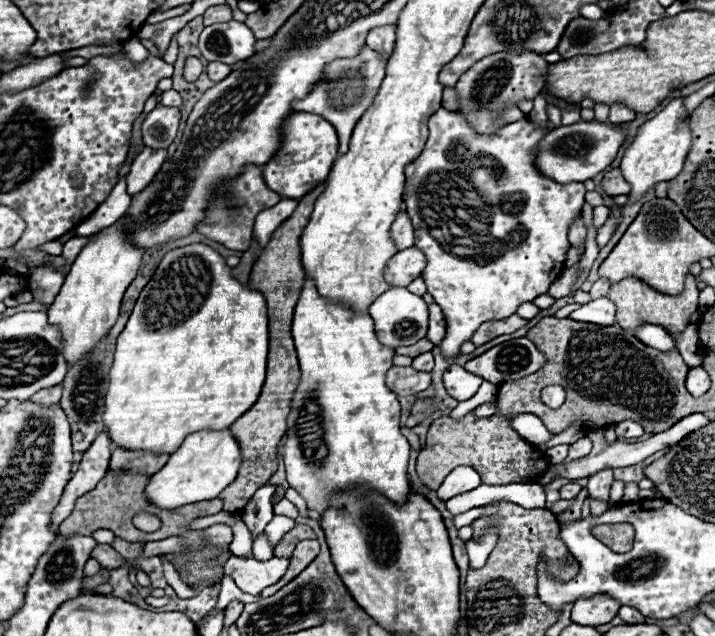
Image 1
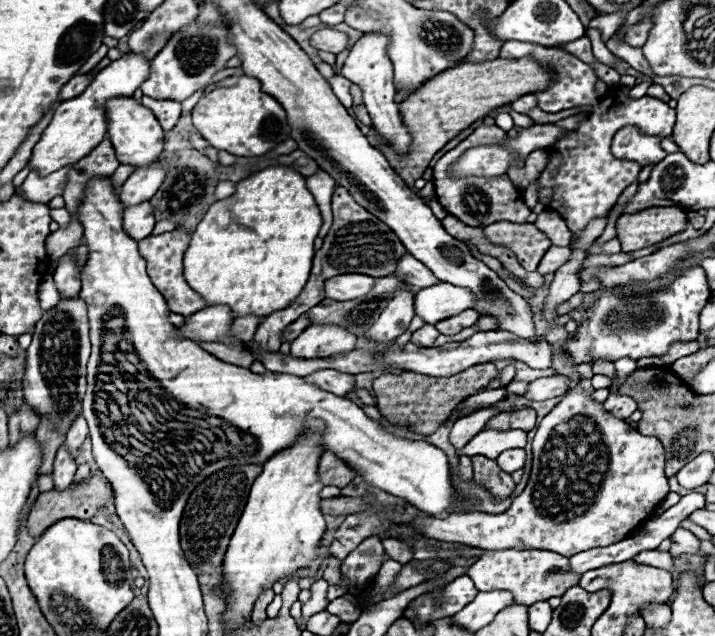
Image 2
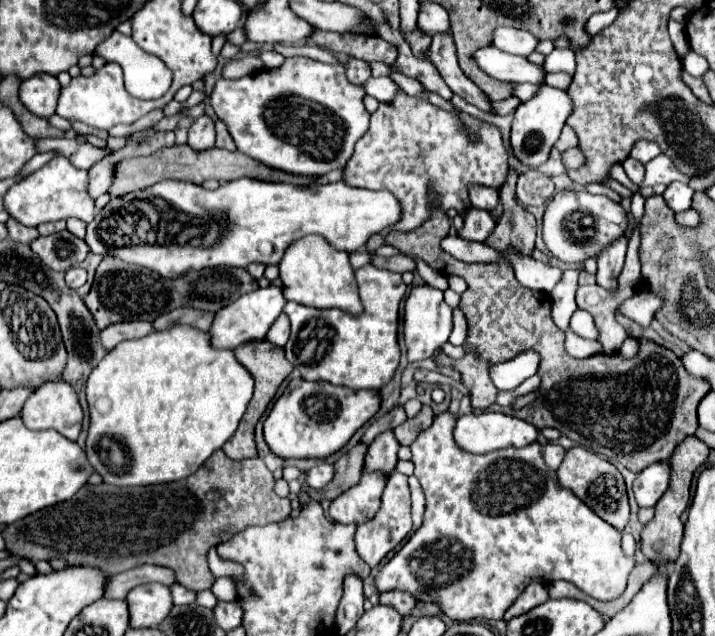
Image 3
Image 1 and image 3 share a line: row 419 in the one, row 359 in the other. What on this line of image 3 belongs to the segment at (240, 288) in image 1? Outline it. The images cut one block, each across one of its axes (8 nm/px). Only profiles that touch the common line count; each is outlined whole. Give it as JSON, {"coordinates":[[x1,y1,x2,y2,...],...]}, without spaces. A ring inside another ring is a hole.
{"coordinates":[[174,324,174,326,170,326,166,330,160,330,160,332,154,330,144,338,120,342,92,370,92,374,88,378,88,384,86,384,86,398,88,398,88,406,90,406,90,430,88,430,88,440,86,440,86,454,88,454,90,464,104,478,106,484,114,484,114,486,148,486,148,484,158,484,158,482,164,484,164,482,174,482,174,480,186,478,192,472,196,472,200,468,200,464,204,464,204,460,214,450,222,448,222,444,236,432,238,422,244,416,246,406,248,406,248,402,252,398,254,380,248,374,248,370,236,360,234,350,214,348,208,334,210,332,202,332,198,328,184,326,184,324]]}

